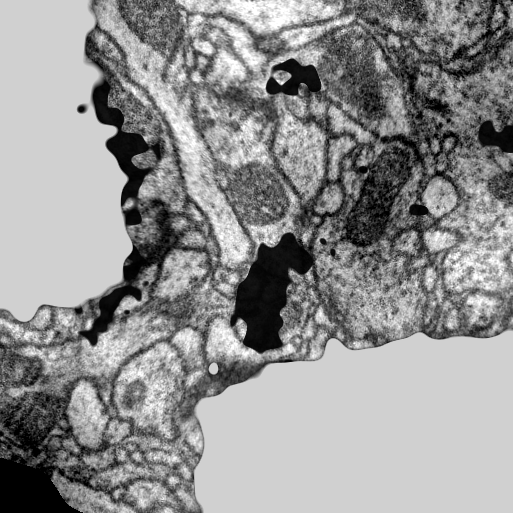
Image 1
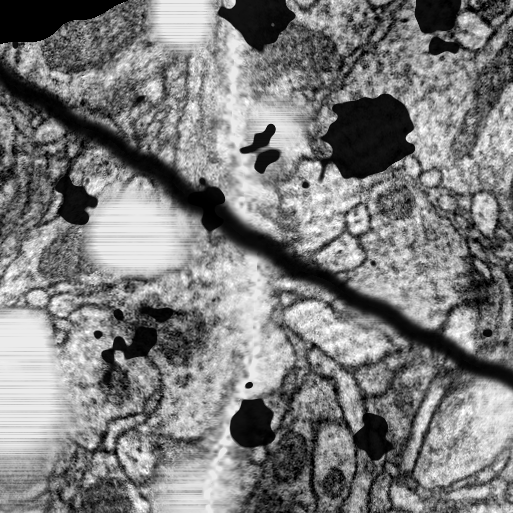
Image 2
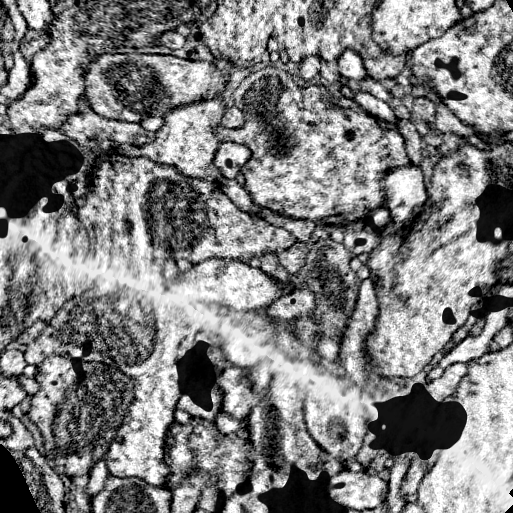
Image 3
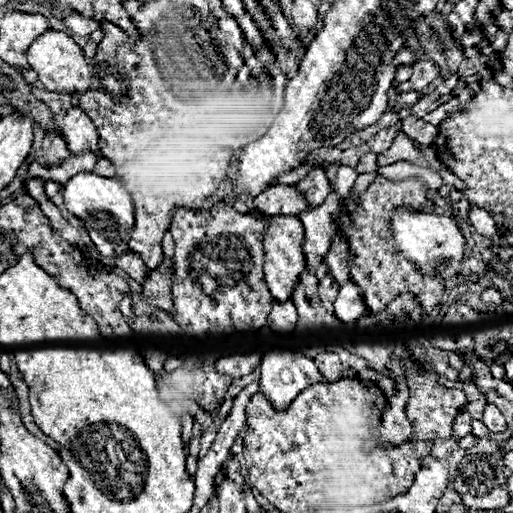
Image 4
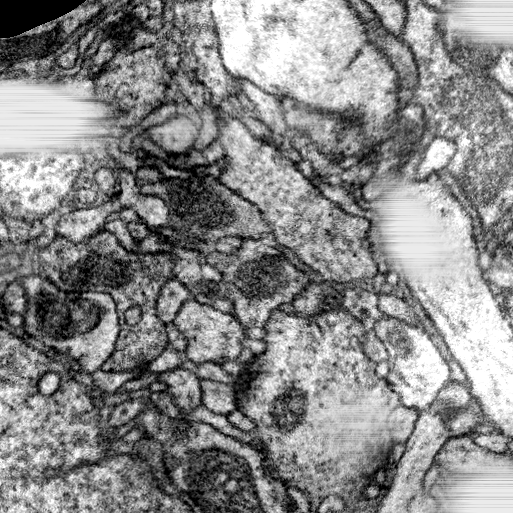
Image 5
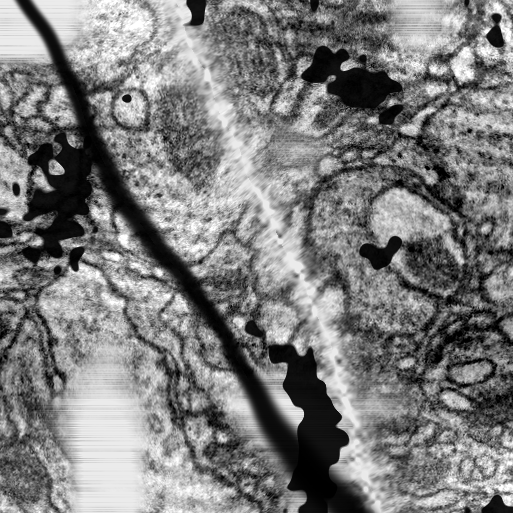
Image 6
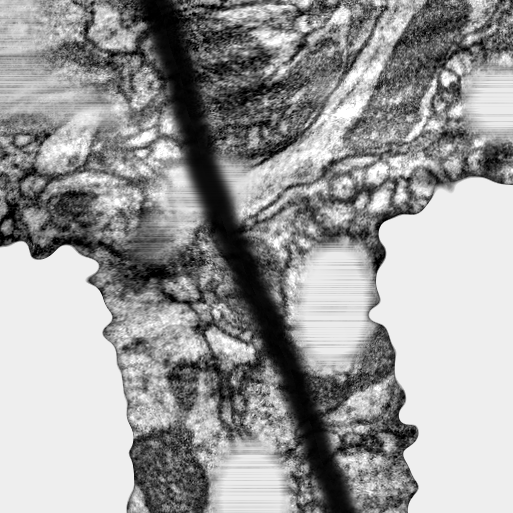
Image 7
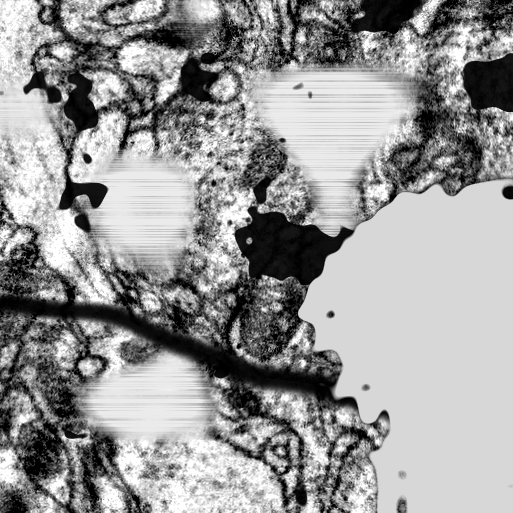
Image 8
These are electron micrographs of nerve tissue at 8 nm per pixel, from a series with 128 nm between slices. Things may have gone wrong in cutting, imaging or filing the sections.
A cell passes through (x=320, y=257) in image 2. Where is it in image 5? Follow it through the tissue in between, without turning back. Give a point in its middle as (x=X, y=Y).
(x=205, y=283)

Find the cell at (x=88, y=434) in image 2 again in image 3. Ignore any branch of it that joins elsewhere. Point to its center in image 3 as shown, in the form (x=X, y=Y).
(x=81, y=406)

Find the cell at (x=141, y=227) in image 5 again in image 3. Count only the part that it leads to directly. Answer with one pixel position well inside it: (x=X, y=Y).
(x=84, y=127)

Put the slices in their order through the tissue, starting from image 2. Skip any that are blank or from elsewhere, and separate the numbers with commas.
2, 3, 1, 7, 4, 6, 8, 5

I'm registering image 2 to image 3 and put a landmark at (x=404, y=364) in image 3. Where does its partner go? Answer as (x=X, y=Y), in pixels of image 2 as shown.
(x=428, y=481)

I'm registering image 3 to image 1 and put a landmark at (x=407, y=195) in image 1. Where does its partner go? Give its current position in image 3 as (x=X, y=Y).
(x=286, y=95)

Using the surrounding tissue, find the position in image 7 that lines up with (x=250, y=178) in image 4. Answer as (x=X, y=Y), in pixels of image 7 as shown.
(x=260, y=187)

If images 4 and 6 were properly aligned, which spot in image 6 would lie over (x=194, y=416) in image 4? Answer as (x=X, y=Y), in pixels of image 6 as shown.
(x=267, y=487)

